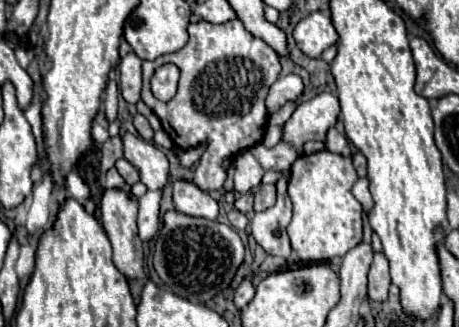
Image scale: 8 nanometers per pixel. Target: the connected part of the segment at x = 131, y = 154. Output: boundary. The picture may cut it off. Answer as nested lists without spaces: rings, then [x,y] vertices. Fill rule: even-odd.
[[[130,132],[122,138],[124,158],[138,170],[140,182],[148,190],[162,190],[168,184],[168,158],[166,154],[150,142],[144,142]]]

